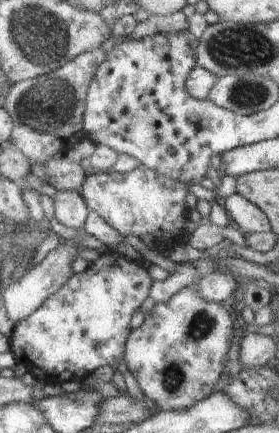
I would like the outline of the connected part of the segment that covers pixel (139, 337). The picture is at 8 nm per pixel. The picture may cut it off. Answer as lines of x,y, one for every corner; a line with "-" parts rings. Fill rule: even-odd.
191,284
168,300
156,303
154,310
139,327
133,329
126,341
123,360
144,396
156,402
158,411
184,410
213,393
214,384
223,374
224,367
228,366
226,354
236,332
234,320
223,304
204,300
204,296
198,294
196,284

